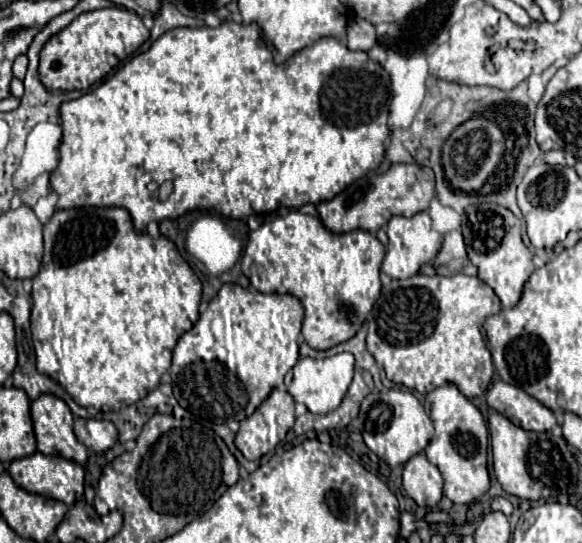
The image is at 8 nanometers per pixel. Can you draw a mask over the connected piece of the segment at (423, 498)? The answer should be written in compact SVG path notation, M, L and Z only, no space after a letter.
M422 452L404 464L402 486L418 506L434 508L442 498L440 470Z

